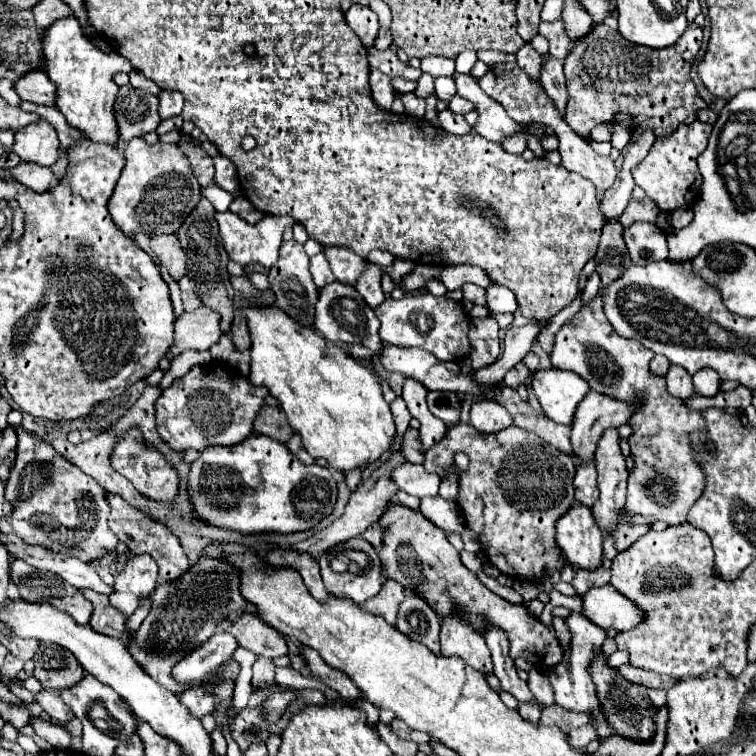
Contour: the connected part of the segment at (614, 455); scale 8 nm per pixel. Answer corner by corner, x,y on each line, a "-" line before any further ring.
609,429
601,435
601,441
595,449
595,465
597,465
597,483
601,487
599,501
591,507
597,525
609,533
617,525
617,517
625,505
627,495
627,477
629,471
625,467
625,457
619,449
619,431

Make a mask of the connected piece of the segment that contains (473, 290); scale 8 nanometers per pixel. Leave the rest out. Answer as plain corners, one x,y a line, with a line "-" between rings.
465,283
463,287
463,297
473,301
475,305
481,305
481,307
487,307
487,295
485,295
485,289
473,285
473,283

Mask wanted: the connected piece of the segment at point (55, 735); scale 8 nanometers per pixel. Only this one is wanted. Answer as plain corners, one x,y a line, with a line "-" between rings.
31,717
31,723
35,727
35,733
43,739
47,739
53,747
59,747
59,749
69,749
71,747
71,739
73,735
59,723
53,723
53,721
45,721
41,717

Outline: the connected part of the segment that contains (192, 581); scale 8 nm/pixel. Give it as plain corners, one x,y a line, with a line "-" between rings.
201,555
201,561
195,563
181,577
181,581
165,583
155,589
151,613
133,633
129,651
157,683
165,685
177,697
181,697
187,691
187,685
177,683
173,679
173,665
181,661
193,647
199,647
205,639
209,639
217,631
217,623
223,615
235,609
243,609
247,605
249,603
245,603
245,599
241,599
239,593
237,569
233,569
233,565
229,563

